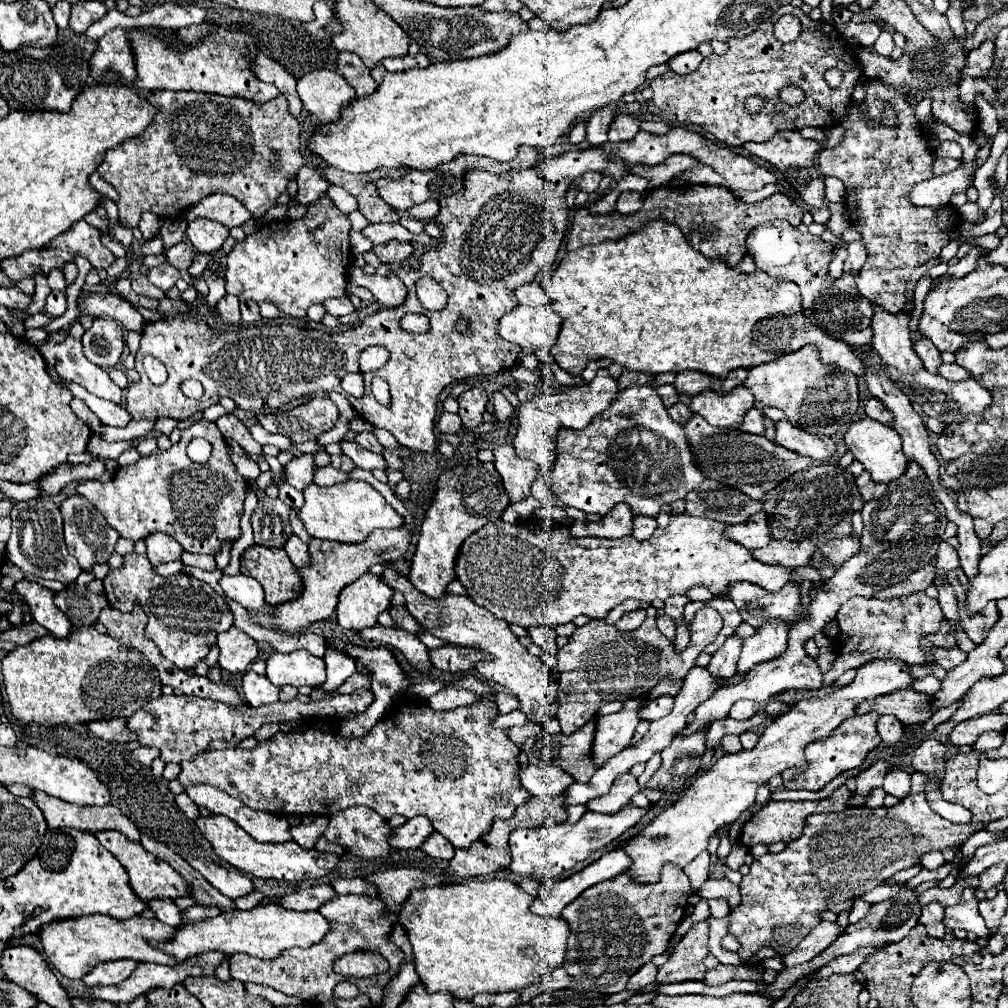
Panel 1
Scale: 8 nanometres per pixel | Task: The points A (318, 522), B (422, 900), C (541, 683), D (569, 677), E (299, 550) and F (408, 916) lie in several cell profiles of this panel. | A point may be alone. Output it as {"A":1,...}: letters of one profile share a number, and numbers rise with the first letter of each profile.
{"A":1,"B":2,"C":3,"D":4,"E":5,"F":2}

